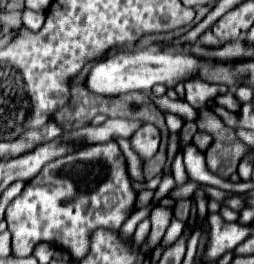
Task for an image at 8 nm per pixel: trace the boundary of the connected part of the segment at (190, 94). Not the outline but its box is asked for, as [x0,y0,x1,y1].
[184,79,228,107]

